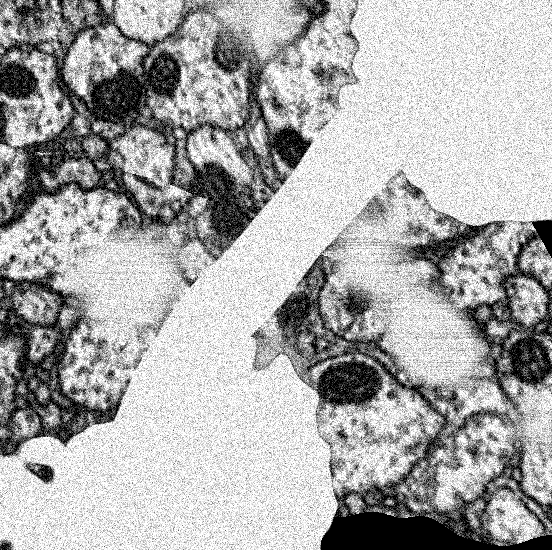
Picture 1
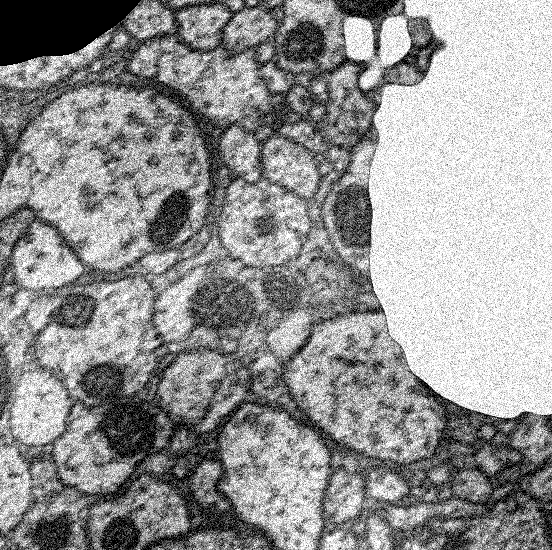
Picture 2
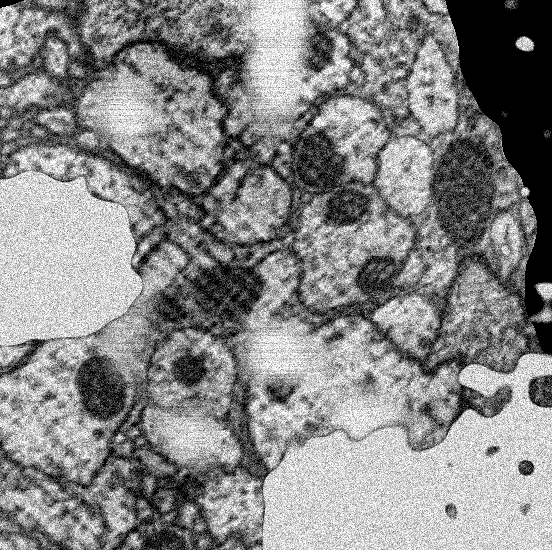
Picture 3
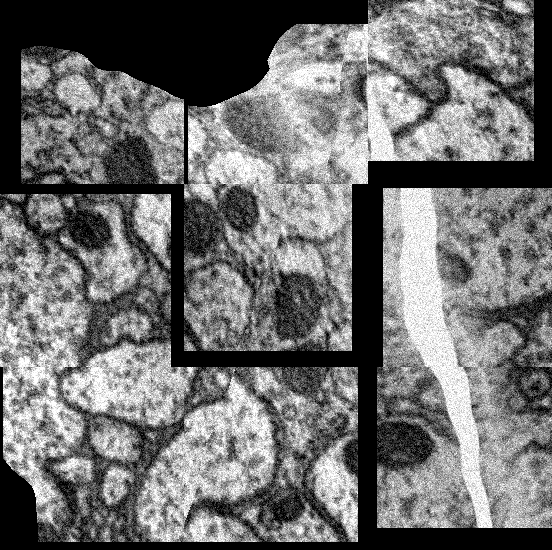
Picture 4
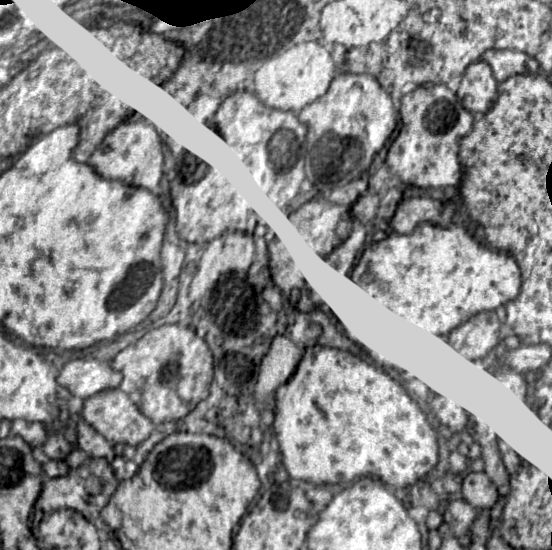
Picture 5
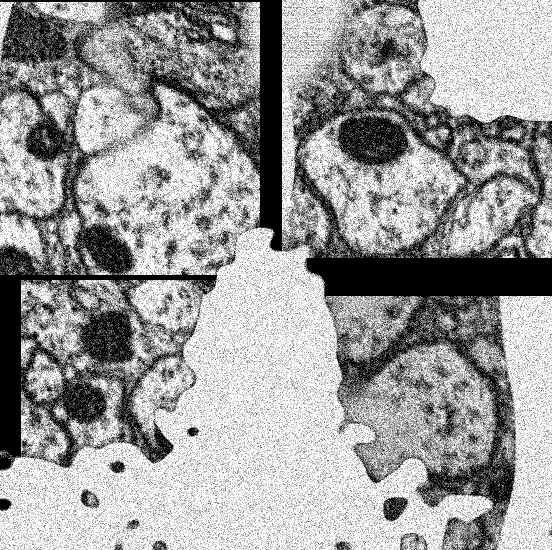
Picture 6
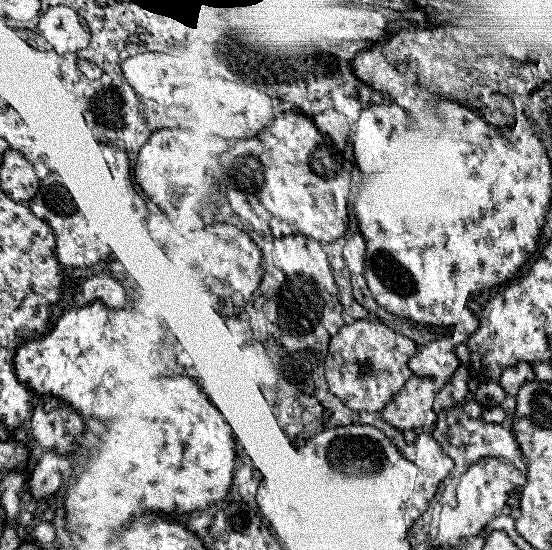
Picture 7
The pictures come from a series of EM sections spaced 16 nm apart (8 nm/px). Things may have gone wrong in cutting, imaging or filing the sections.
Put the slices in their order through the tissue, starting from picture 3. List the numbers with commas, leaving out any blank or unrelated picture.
3, 1, 5, 2, 7, 6, 4

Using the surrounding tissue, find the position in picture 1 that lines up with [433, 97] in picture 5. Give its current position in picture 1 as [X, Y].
[21, 61]

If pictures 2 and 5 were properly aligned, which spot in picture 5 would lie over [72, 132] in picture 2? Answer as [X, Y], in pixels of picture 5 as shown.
[12, 229]

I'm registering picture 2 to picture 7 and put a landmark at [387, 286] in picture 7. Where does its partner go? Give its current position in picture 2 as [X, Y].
[182, 221]

